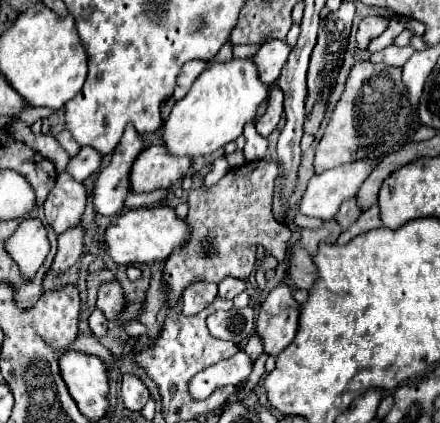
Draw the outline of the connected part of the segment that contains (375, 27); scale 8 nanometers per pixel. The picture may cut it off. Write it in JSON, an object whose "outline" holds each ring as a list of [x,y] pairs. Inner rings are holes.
{"outline":[[[365,17],[365,19],[361,19],[359,29],[357,29],[357,47],[365,49],[371,39],[379,37],[387,29],[387,25],[389,25],[389,21],[385,17]]]}

